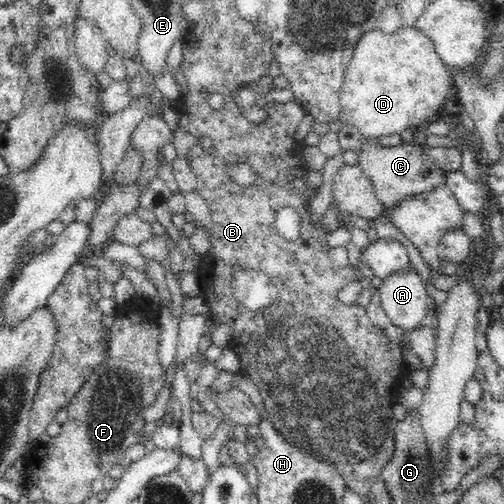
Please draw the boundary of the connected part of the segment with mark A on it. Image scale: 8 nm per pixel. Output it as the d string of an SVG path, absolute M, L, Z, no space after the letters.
M414 267L398 270L378 288L381 306L389 318L388 324L413 332L423 325L428 315L428 292L424 280Z

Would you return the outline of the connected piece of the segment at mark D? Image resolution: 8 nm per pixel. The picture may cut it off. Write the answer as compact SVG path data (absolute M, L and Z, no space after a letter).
M404 26L393 33L384 34L381 30L360 34L358 46L354 50L354 58L346 69L343 87L340 94L342 119L351 123L359 134L366 138L380 138L392 134L400 135L406 129L416 130L439 117L446 94L452 87L449 67L435 51L434 42L420 30Z

